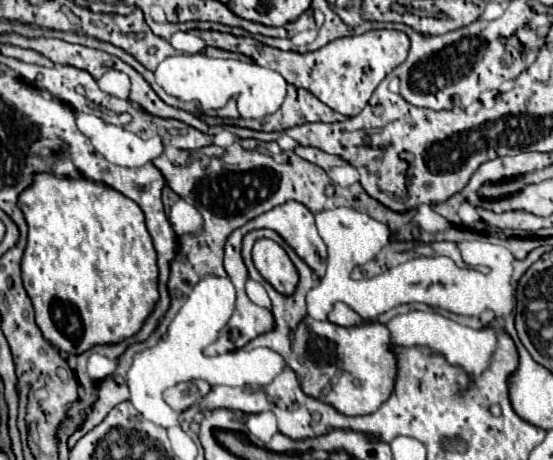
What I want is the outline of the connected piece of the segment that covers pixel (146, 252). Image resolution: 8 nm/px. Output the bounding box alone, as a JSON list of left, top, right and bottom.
[17,172,159,356]

